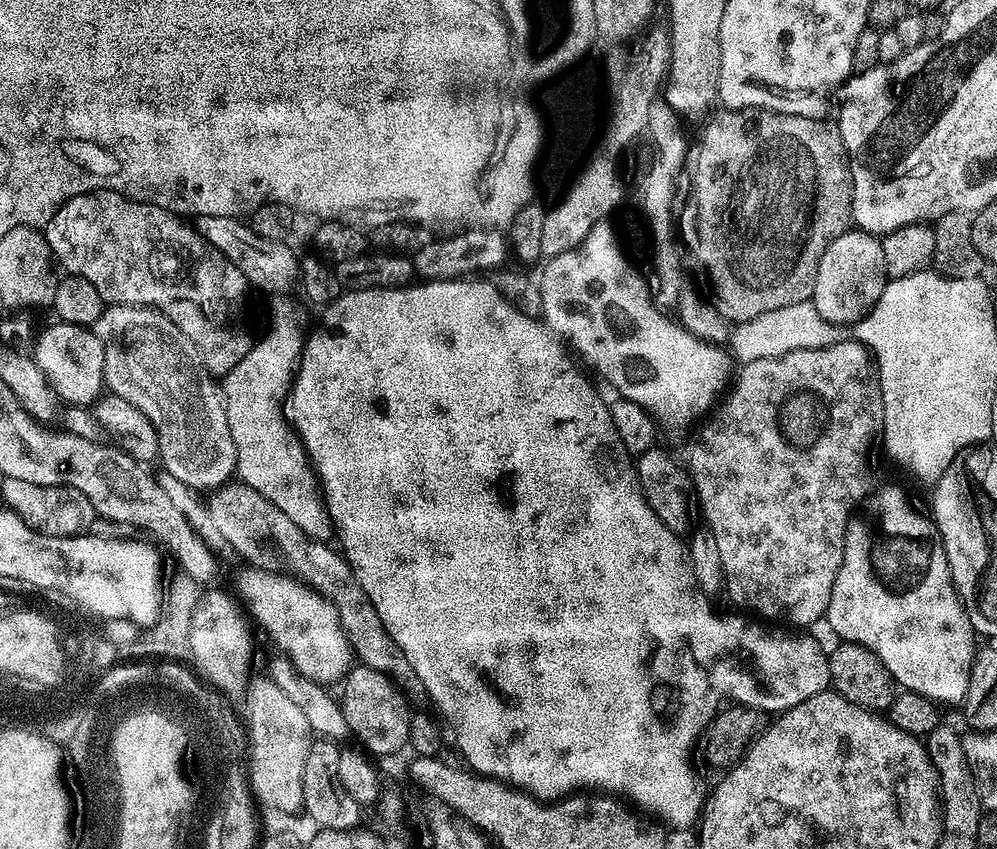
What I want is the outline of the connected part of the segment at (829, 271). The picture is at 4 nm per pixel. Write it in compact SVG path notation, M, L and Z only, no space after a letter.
M849 230L826 246L826 254L822 254L818 262L818 274L814 278L810 302L828 324L856 326L878 302L878 298L882 298L882 290L889 279L880 240L870 232Z

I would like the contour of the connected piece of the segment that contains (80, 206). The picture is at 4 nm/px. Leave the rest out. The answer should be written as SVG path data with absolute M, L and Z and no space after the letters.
M101 190L70 198L54 214L54 218L50 218L47 224L43 225L42 231L46 242L50 246L55 263L61 269L64 267L63 271L65 273L81 276L86 278L86 282L91 282L94 285L94 290L98 290L98 294L102 294L105 305L139 304L160 309L165 316L170 318L170 322L174 322L174 326L178 326L178 330L182 330L182 334L186 334L186 338L190 338L190 342L194 342L194 346L200 352L204 369L208 371L209 376L213 378L227 376L230 370L234 370L234 366L238 366L238 362L242 362L242 358L246 358L246 354L250 354L254 343L254 335L252 336L252 328L248 325L248 292L250 293L250 285L246 274L242 274L242 270L238 270L238 266L234 266L234 262L230 262L230 258L226 258L214 246L210 246L210 242L206 242L206 238L202 238L202 234L198 234L195 227L185 217L177 216L175 212L166 210L157 204L132 200L128 196L123 196L121 192Z

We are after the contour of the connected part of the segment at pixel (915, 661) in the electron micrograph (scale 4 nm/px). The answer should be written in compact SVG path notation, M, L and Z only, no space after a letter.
M888 484L885 488L878 488L871 493L870 499L867 501L867 504L869 503L868 516L873 520L873 524L867 524L866 521L859 520L859 518L853 519L844 535L842 566L838 570L838 578L834 578L834 590L830 590L830 602L828 603L826 619L830 622L830 626L834 626L834 631L840 636L841 641L850 644L861 644L876 652L878 658L882 658L886 670L890 670L890 674L896 679L896 683L901 689L922 694L927 700L934 700L940 706L945 706L944 704L963 705L964 695L970 682L972 660L978 651L978 643L976 644L978 634L972 628L972 623L966 614L960 595L956 593L956 587L950 574L950 566L946 562L946 550L944 549L940 532L936 529L936 522L931 515L924 513L923 516L912 505L911 498L898 485Z

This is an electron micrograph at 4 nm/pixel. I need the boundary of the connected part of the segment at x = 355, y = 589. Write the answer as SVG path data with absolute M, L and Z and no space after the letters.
M229 482L220 485L207 497L211 520L216 528L223 533L223 537L233 546L235 555L241 560L249 560L251 567L268 570L272 564L272 540L276 540L276 548L284 559L289 573L299 580L303 580L309 587L328 599L338 610L340 625L352 648L352 655L363 667L378 670L388 677L409 701L424 700L426 693L418 674L414 674L414 666L406 662L406 654L390 638L388 631L382 626L382 618L378 618L378 610L366 598L362 586L358 586L356 575L347 560L335 547L329 546L323 540L311 540L278 506L266 502L258 490L239 482Z

